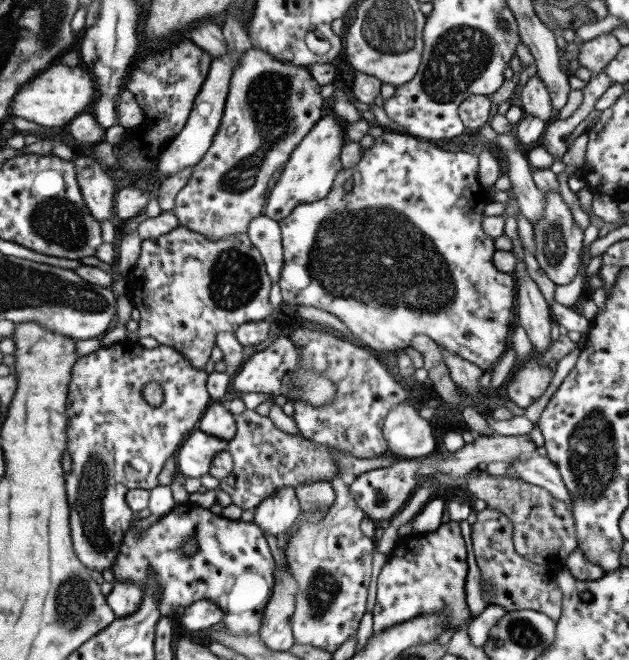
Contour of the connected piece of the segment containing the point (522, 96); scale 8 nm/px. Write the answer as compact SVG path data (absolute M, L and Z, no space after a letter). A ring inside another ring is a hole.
M536 76L527 78L518 93L517 102L522 112L547 124L555 114L545 85Z

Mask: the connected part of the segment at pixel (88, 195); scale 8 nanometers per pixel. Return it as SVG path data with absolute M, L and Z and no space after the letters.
M75 155L75 177L90 215L98 222L114 218L115 186L105 169L93 158Z

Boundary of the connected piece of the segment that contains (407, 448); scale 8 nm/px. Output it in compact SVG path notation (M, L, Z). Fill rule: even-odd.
M407 399L385 415L382 435L397 459L420 459L438 449L428 420L417 415Z

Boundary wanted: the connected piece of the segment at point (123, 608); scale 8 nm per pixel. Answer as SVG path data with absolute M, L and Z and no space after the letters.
M114 581L112 589L104 596L106 604L116 619L125 618L139 609L142 589L132 582Z

